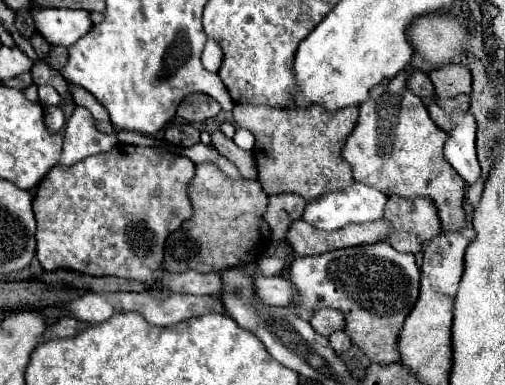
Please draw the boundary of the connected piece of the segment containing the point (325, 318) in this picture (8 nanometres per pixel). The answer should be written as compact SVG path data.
M319 309L311 317L311 325L319 335L329 337L335 331L341 331L345 327L345 317L337 309Z

